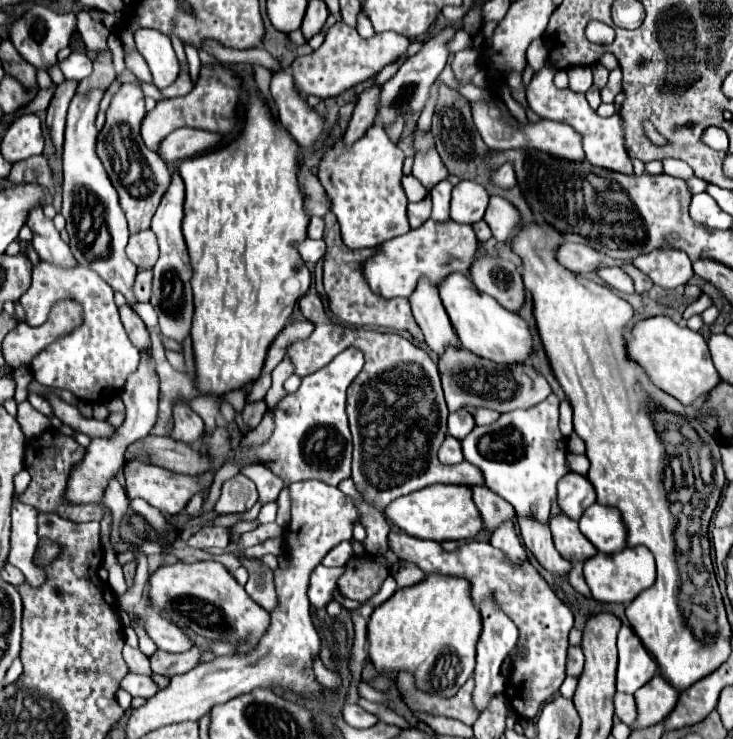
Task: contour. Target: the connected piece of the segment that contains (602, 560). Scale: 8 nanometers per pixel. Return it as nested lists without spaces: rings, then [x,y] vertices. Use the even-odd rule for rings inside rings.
[[[636,546],[636,548],[624,548],[618,554],[602,554],[598,552],[594,558],[586,560],[584,564],[584,578],[592,592],[592,596],[600,602],[632,602],[642,590],[650,588],[656,580],[656,566],[654,556],[648,548]]]

